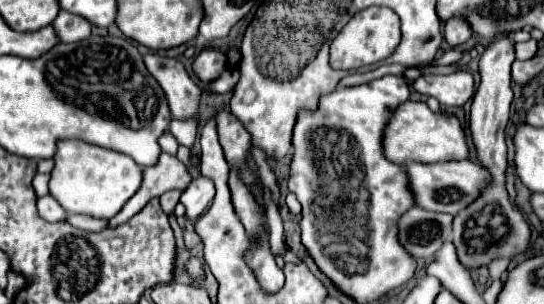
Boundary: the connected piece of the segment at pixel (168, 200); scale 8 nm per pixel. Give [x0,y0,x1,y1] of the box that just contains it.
[160,190,182,214]

